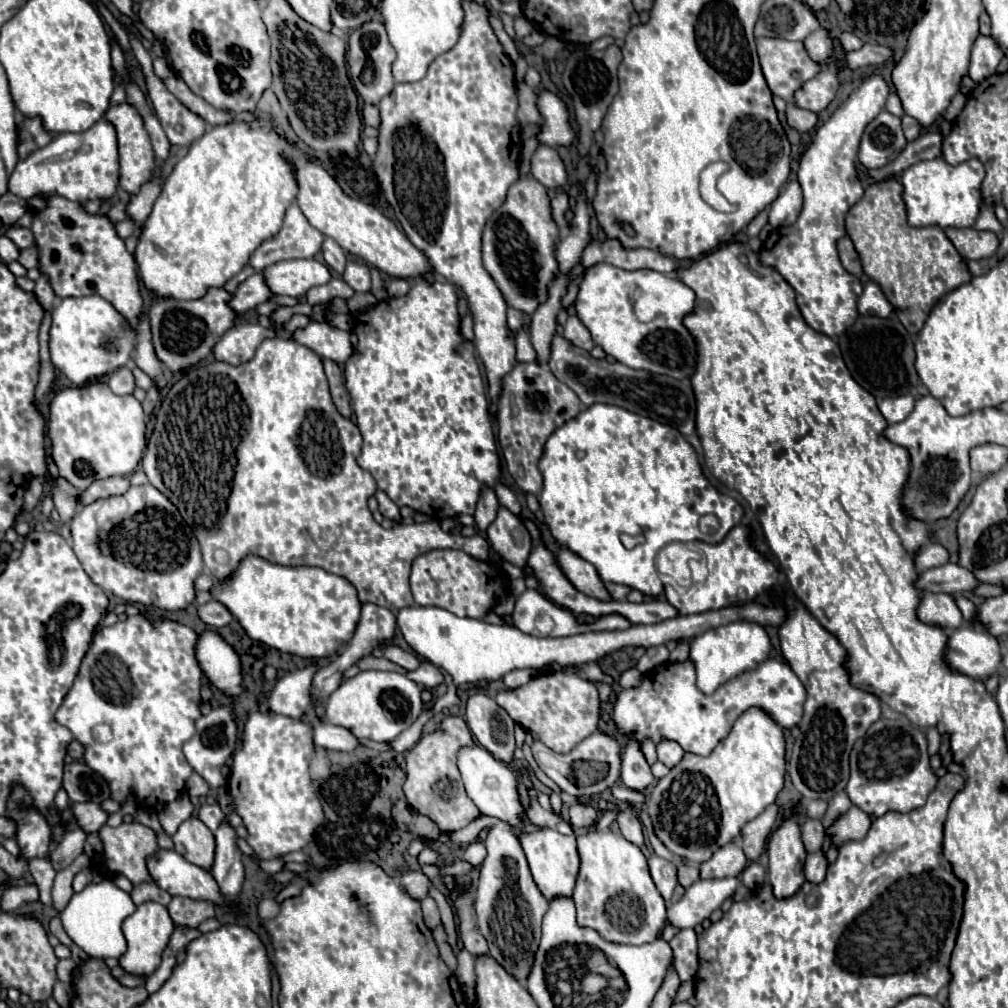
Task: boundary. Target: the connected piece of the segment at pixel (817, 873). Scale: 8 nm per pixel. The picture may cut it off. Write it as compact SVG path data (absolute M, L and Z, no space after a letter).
M822 851L810 853L810 855L806 857L806 865L804 865L806 881L810 881L810 883L820 883L820 881L824 881L826 869L828 869L828 861L826 861L826 857L824 857Z

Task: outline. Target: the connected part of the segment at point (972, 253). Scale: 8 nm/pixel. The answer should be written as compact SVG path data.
M948 227L944 231L946 231L946 237L954 243L958 253L966 261L992 257L998 249L998 243L1000 243L996 233L992 233L992 231L978 231L972 227L964 227L964 229Z

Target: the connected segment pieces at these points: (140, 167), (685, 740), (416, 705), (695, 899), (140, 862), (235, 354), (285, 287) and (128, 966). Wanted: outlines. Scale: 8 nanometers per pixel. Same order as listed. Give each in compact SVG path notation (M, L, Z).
M128 103L122 105L110 105L106 115L104 115L118 133L118 155L120 155L120 189L124 189L126 193L136 193L136 189L140 189L140 185L144 185L144 181L152 181L152 173L156 173L156 155L150 143L150 137L144 129L142 117L138 115L138 111L134 107L130 107Z
M768 659L762 665L758 665L754 671L742 673L740 677L736 677L734 681L724 683L714 695L704 695L698 687L696 687L696 671L692 661L684 661L684 663L666 663L660 669L654 669L652 673L644 673L644 679L638 687L634 689L624 689L614 703L614 723L618 725L618 729L632 737L636 735L638 741L642 741L644 737L652 737L654 743L658 743L660 739L672 739L678 741L680 747L684 751L690 753L698 753L698 755L710 755L710 751L718 745L720 739L724 739L732 727L732 723L752 705L762 707L764 711L768 711L784 729L792 729L794 725L798 725L802 713L804 713L804 701L806 701L806 689L802 685L802 681L796 677L796 673L792 673L790 665L776 661L776 659Z
M360 671L356 677L344 679L326 703L326 717L330 723L350 729L358 739L372 739L376 743L392 741L408 729L420 713L420 687L406 675L392 671Z
M738 877L692 883L680 901L668 905L668 921L678 929L696 927L708 919L712 911L722 907L722 903L736 891L738 885Z
M122 823L120 827L104 825L98 831L98 835L100 835L102 847L104 847L102 857L100 857L100 865L102 865L102 869L106 869L108 875L124 875L132 881L132 885L154 881L148 873L146 859L158 851L158 839L150 827L146 827L142 823Z
M242 321L236 323L230 331L224 333L224 337L214 345L214 357L218 361L230 363L230 365L242 365L244 361L250 361L254 357L256 347L264 339L275 336L290 338L292 333L288 331L276 332L276 329L262 327L258 323Z
M292 259L278 261L264 269L266 283L274 295L304 297L310 287L326 285L330 281L330 271L324 263L316 259Z
M152 901L138 905L136 911L130 917L126 917L126 921L124 921L128 951L120 957L120 965L126 969L126 973L152 975L154 969L160 965L160 955L166 949L172 931L174 931L174 921L164 905L152 903Z

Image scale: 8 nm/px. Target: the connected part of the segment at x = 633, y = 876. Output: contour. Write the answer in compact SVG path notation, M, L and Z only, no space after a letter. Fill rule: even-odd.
M588 831L586 835L578 835L576 843L580 873L572 901L576 905L578 925L598 931L600 937L612 943L644 945L656 941L666 923L666 907L640 847L614 831Z

